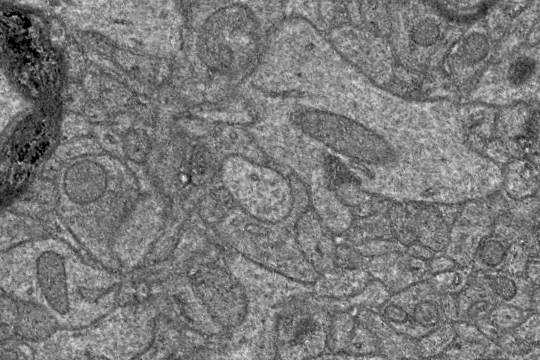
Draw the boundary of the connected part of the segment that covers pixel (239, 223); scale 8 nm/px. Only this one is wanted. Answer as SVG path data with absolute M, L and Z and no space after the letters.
M286 174L292 190L293 206L285 219L276 223L261 221L236 205L226 211L224 217L214 225L214 228L220 240L230 249L289 278L313 284L319 278L320 273L305 257L296 238L297 221L311 207L309 192L296 174Z

